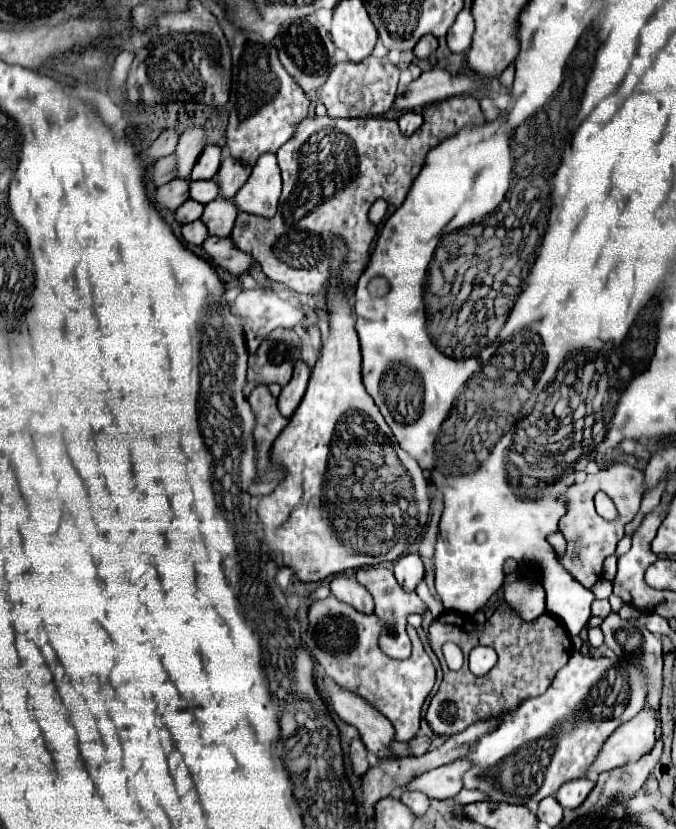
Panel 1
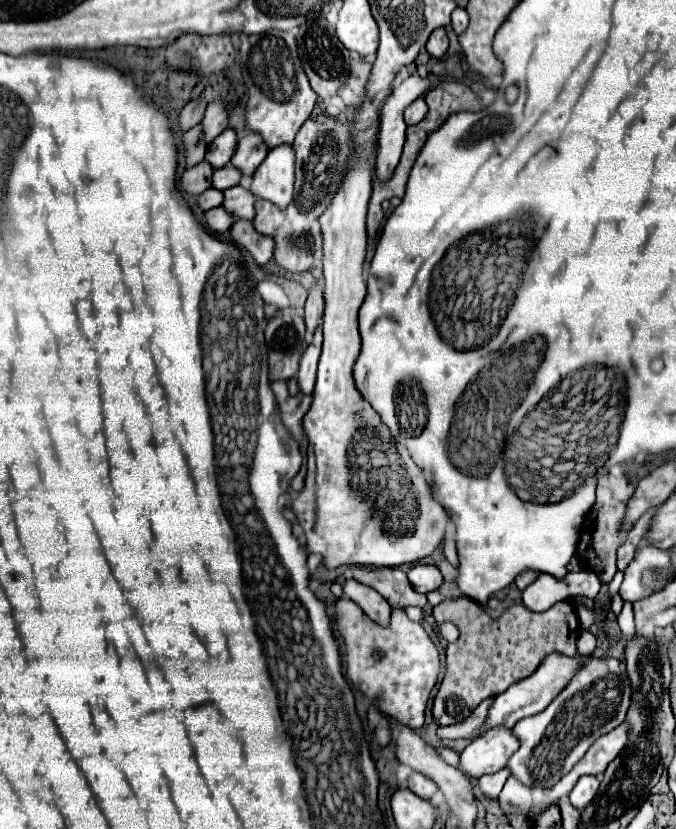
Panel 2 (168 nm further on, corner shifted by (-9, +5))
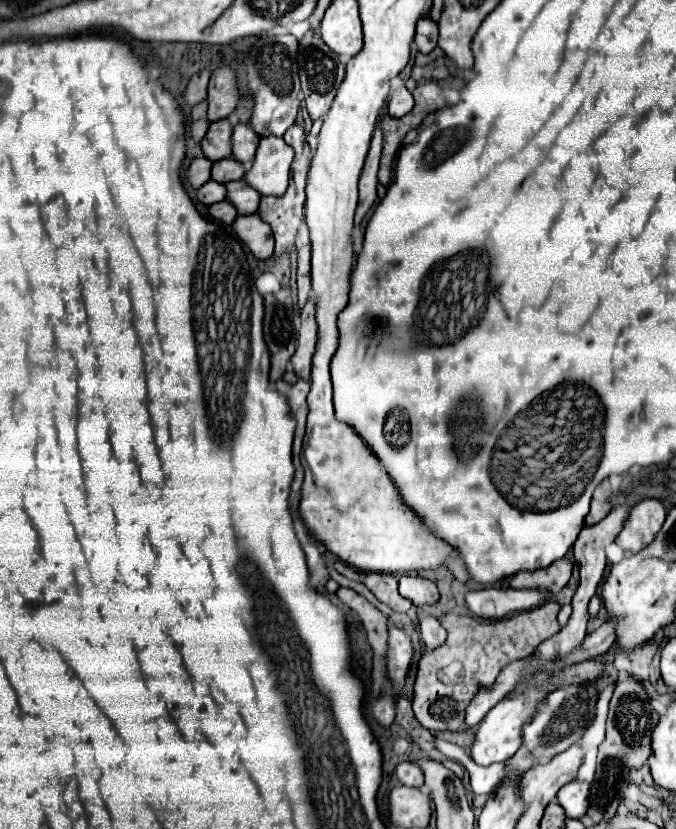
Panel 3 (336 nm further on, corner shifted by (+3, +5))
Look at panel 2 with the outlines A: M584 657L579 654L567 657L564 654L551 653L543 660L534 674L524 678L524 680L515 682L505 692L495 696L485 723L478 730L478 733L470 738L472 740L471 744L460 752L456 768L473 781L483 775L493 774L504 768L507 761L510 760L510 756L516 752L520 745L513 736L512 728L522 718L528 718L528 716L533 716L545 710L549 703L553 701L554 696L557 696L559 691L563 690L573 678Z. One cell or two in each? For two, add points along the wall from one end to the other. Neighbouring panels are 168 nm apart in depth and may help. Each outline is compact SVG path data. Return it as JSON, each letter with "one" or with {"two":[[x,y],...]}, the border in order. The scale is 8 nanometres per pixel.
{"A":{"two":[[511,729],[501,726],[492,727],[472,740]]}}

